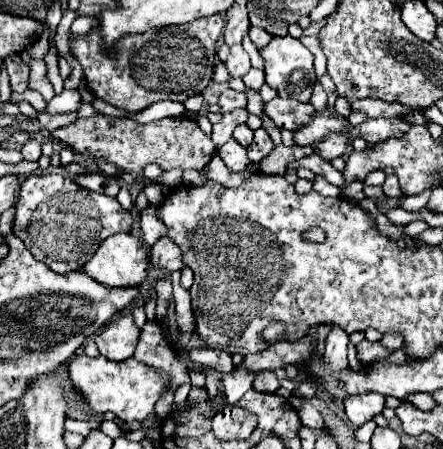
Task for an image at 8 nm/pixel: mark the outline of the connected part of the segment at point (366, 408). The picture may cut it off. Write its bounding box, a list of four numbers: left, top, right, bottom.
[344,393,384,427]

